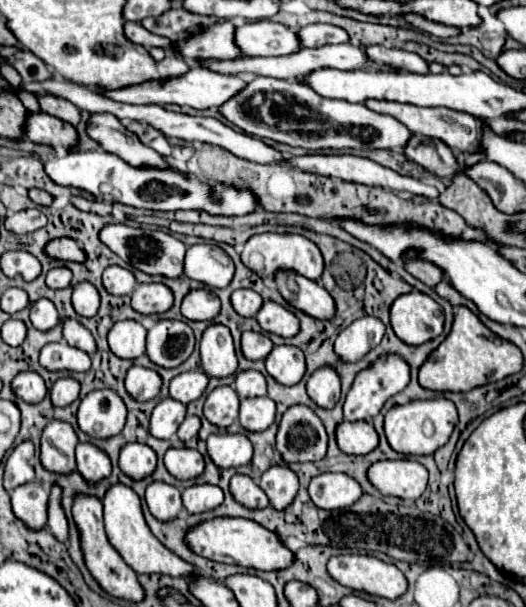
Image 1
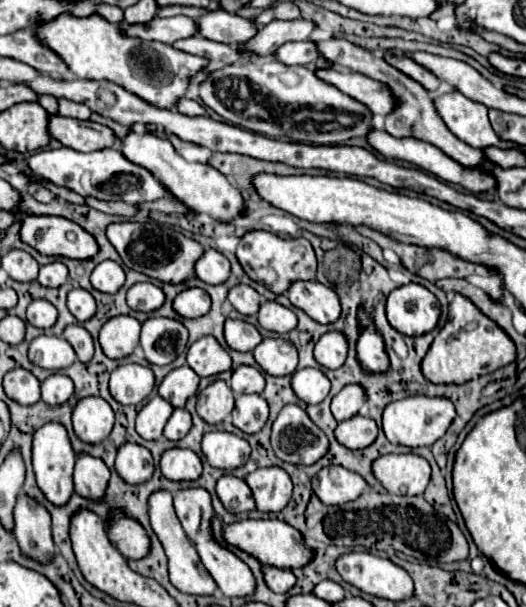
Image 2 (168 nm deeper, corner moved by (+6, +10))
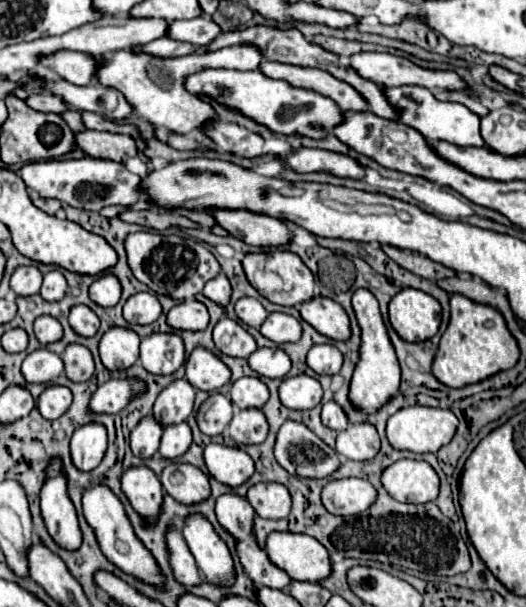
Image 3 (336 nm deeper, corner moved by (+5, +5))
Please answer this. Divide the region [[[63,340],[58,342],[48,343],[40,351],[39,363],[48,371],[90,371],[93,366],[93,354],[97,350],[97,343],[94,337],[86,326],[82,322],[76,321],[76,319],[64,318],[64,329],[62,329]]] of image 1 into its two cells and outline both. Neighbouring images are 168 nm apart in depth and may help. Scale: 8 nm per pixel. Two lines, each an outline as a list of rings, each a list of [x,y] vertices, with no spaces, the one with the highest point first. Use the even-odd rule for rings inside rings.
[[[64,318],[64,329],[62,329],[62,333],[63,340],[65,340],[68,345],[84,350],[91,356],[96,352],[97,343],[92,333],[86,329],[86,326],[84,326],[82,322],[78,322],[72,318]]]
[[[65,340],[48,343],[40,351],[39,363],[48,371],[90,371],[93,358],[84,350],[68,345]]]

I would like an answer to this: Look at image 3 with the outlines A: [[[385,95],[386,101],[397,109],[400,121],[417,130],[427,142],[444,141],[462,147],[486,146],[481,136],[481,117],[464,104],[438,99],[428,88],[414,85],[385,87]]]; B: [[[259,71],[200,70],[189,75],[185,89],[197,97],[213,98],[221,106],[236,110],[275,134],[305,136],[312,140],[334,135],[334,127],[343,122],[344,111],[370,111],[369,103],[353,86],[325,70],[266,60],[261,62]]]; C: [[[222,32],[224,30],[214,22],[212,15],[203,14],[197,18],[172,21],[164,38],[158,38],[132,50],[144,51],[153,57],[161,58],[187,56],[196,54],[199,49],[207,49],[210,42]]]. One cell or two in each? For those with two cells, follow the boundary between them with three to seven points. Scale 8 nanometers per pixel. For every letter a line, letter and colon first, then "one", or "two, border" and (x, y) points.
A: one
B: two, border (260, 72), (297, 87), (317, 91), (329, 97), (343, 111)
C: two, border (166, 35), (180, 41), (189, 41), (199, 48)

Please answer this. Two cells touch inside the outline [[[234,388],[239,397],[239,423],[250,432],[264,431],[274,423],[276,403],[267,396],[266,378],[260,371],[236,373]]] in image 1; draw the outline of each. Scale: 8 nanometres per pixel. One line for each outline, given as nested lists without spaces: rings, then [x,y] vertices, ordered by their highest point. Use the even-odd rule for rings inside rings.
[[[247,370],[236,373],[234,388],[239,400],[267,396],[266,378],[260,371]]]
[[[268,396],[239,400],[239,423],[250,432],[264,431],[274,423],[276,403]]]

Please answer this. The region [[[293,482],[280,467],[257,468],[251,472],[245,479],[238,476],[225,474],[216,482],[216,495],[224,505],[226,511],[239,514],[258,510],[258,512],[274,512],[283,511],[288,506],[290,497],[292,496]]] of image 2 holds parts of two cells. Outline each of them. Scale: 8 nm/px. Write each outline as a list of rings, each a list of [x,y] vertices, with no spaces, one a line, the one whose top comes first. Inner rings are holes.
[[[275,466],[257,468],[245,481],[252,491],[255,510],[258,512],[278,513],[288,506],[293,482],[284,469]]]
[[[225,474],[215,486],[216,495],[226,511],[239,514],[255,510],[252,491],[245,479]]]

